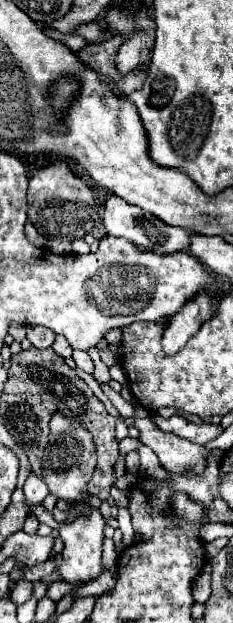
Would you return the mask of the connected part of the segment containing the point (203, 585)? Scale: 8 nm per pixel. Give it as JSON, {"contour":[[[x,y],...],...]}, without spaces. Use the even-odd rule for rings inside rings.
{"contour":[[[201,573],[192,585],[192,595],[194,601],[204,604],[209,599],[209,583],[211,583],[211,575],[209,573]]]}

